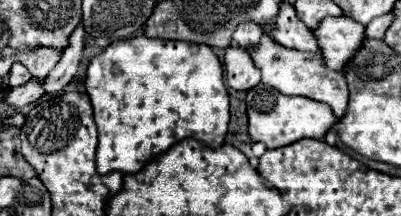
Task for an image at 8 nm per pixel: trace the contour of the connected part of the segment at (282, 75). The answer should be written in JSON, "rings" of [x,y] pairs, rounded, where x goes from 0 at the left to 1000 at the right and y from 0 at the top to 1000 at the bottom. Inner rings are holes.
{"rings":[[[653,181],[648,218],[638,236],[623,236],[623,255],[653,329],[653,384],[688,403],[708,440],[753,440],[753,449],[768,449],[783,468],[818,477],[828,495],[838,551],[848,551],[863,523],[863,505],[868,505],[863,356],[848,329],[818,319],[798,255],[768,255],[753,236],[718,236],[698,199],[678,199],[678,181]]]}

